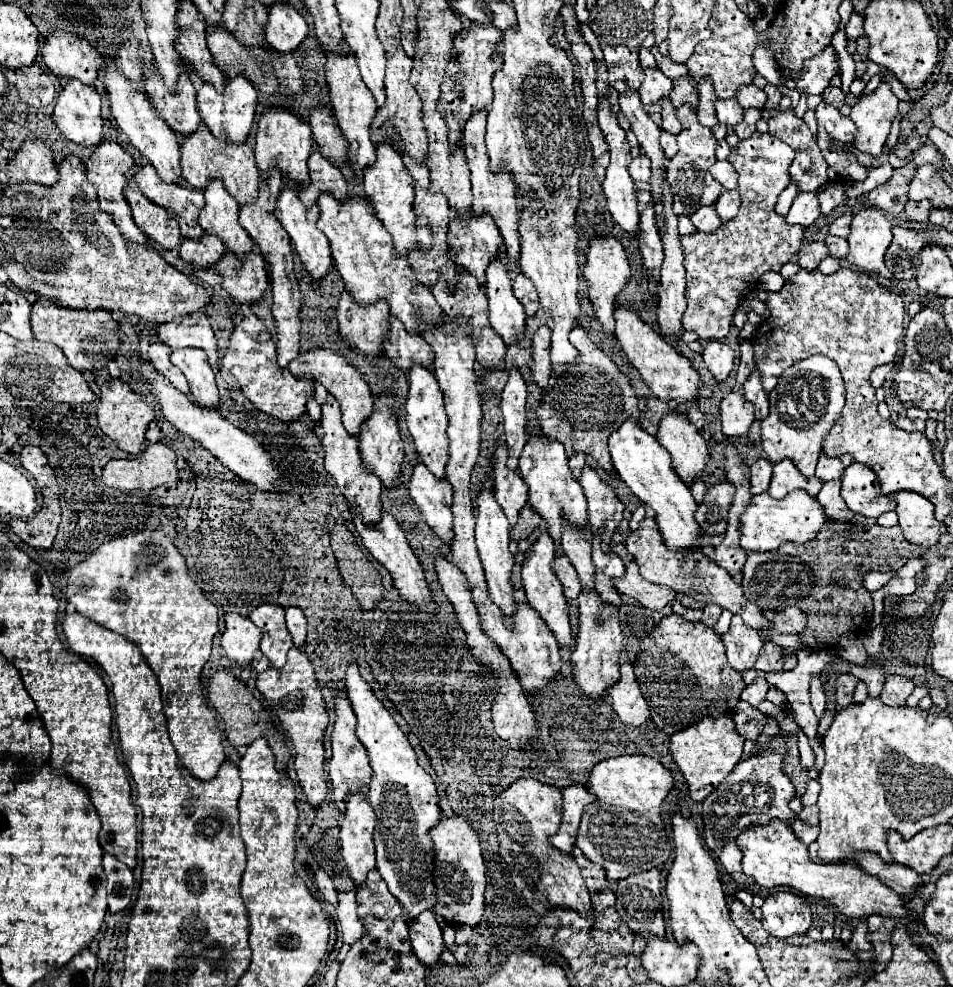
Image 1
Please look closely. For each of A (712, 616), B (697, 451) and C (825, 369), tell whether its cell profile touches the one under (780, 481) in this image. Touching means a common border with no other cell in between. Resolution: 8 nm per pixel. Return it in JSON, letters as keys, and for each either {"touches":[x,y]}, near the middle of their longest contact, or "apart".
{"A":"apart","B":"apart","C":{"touches":[796,466]}}

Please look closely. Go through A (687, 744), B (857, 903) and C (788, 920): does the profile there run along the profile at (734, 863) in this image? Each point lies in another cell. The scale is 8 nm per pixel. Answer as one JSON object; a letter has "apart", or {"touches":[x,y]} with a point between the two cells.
{"A":{"touches":[720,782]},"B":{"touches":[739,849]},"C":"apart"}

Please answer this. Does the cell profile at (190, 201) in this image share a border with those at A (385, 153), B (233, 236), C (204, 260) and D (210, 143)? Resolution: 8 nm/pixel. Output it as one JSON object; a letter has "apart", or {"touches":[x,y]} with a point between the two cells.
{"A":"apart","B":{"touches":[199,212]},"C":{"touches":[193,237]},"D":{"touches":[191,187]}}

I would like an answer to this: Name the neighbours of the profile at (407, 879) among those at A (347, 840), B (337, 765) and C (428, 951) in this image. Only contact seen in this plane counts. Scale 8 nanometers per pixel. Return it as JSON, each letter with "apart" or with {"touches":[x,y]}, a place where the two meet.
{"A":{"touches":[374,828]},"B":{"touches":[360,740]},"C":{"touches":[420,913]}}

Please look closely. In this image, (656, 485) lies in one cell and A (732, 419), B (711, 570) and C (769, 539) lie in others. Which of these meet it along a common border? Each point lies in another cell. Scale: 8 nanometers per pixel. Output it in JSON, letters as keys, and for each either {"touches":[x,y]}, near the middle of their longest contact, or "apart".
{"A":"apart","B":{"touches":[664,540]},"C":"apart"}

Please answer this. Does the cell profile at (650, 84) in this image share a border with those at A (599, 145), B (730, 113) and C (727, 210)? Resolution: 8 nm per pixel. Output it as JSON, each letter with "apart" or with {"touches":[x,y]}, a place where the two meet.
{"A":"apart","B":"apart","C":"apart"}

